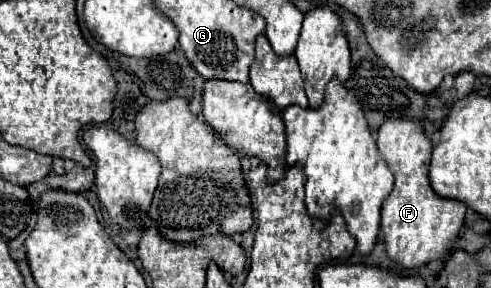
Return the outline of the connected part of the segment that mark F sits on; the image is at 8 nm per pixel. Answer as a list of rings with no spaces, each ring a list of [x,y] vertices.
[[[388,120],[378,128],[376,138],[378,150],[394,174],[394,188],[382,204],[382,224],[384,246],[388,258],[406,272],[414,272],[420,266],[440,260],[450,252],[450,244],[458,238],[464,224],[466,206],[448,198],[440,198],[430,188],[428,166],[432,144],[424,136],[422,124],[416,120]]]

